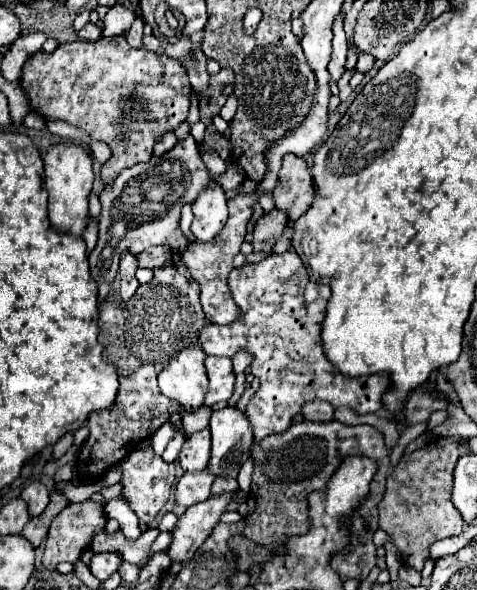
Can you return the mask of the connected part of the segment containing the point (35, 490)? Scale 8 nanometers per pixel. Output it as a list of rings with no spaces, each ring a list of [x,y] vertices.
[[[35,481],[33,485],[25,485],[23,491],[21,491],[21,497],[27,501],[29,505],[29,515],[31,517],[37,517],[45,511],[45,507],[50,502],[50,491],[47,489],[47,485]]]

